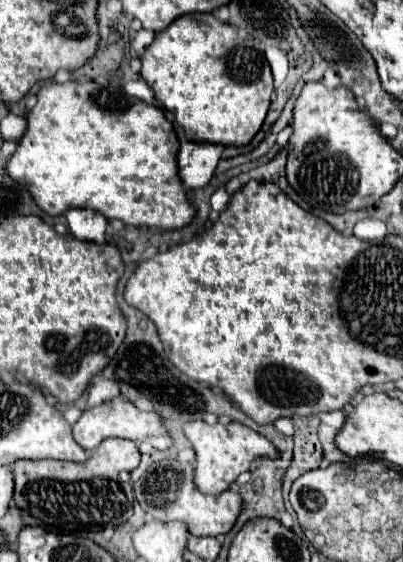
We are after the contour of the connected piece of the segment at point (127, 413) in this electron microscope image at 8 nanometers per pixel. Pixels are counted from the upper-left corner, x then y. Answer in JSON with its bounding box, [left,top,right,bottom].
[72,398,172,450]

